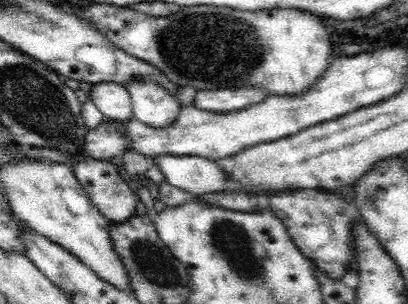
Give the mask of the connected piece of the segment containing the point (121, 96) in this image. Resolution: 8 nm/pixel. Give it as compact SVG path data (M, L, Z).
M115 82L94 84L90 90L90 100L107 119L126 121L133 117L129 93L121 84Z

